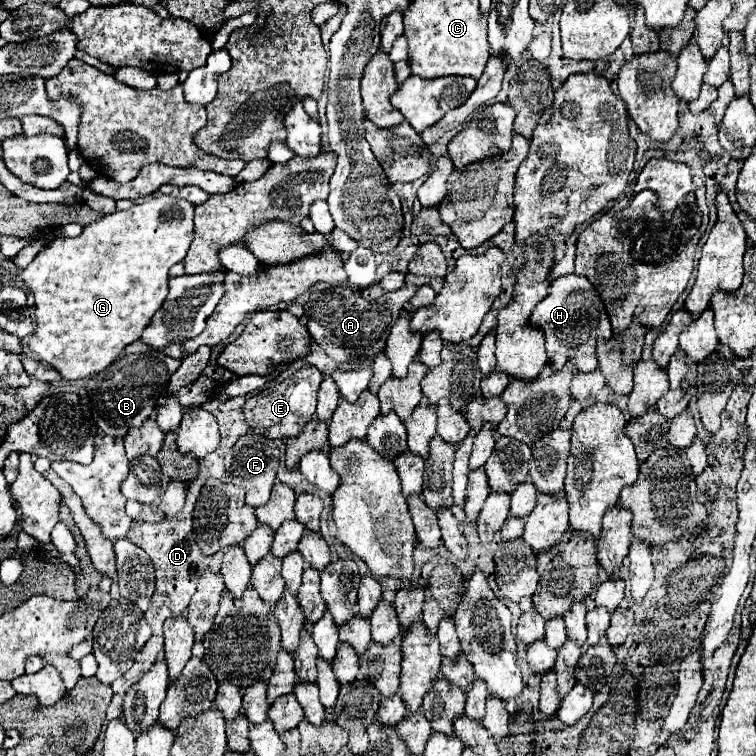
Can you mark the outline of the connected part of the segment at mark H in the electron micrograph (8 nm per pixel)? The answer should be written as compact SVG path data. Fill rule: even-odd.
M574 273L552 281L548 297L536 305L530 323L546 333L546 349L552 367L564 367L570 361L580 373L588 373L598 367L596 341L600 337L612 337L612 325L598 291L586 277Z

